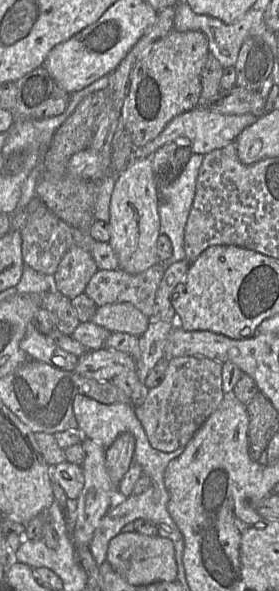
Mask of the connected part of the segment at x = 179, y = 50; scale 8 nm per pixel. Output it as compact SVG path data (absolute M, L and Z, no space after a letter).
M174 29L141 56L131 70L129 90L122 107L124 130L131 136L134 148L158 137L174 117L199 106L201 74L208 56L208 39L204 33Z

